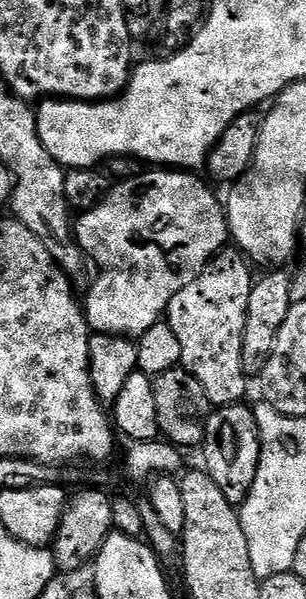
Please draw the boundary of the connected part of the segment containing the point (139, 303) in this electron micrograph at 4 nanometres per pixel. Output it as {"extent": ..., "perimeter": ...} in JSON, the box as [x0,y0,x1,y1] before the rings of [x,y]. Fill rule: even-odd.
{"extent":[72,167,230,339],"perimeter":[[[158,167],[155,168],[153,171],[146,171],[150,173],[142,173],[139,175],[139,177],[130,177],[127,176],[125,179],[127,181],[122,181],[113,186],[111,188],[110,192],[107,193],[106,198],[100,204],[95,207],[94,209],[89,209],[87,213],[81,214],[73,222],[72,225],[72,236],[75,241],[77,241],[78,246],[83,249],[83,251],[86,253],[89,264],[91,266],[94,265],[96,268],[98,268],[98,278],[94,281],[94,286],[90,289],[90,294],[87,295],[87,297],[84,297],[84,308],[86,310],[86,322],[90,324],[91,330],[93,330],[94,333],[112,333],[116,337],[129,337],[131,339],[137,339],[139,337],[142,337],[144,335],[144,331],[148,331],[148,327],[152,327],[155,325],[156,322],[163,320],[164,314],[169,310],[170,304],[172,303],[172,299],[176,296],[177,293],[180,291],[184,291],[184,287],[188,287],[188,283],[192,283],[199,275],[202,274],[202,269],[209,263],[209,261],[214,260],[215,257],[218,256],[219,253],[222,252],[223,249],[227,248],[228,245],[228,238],[230,237],[230,228],[226,225],[226,210],[224,208],[223,202],[220,200],[218,202],[218,197],[216,194],[213,193],[212,190],[209,189],[208,186],[205,185],[204,182],[201,181],[200,178],[198,178],[198,175],[195,175],[193,172],[190,171],[175,171],[173,169],[168,169],[165,167]]]}

